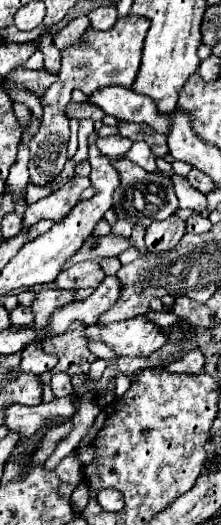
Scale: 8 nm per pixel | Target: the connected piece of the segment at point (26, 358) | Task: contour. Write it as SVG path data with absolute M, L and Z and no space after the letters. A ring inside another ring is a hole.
M36 344L36 348L26 348L22 352L22 362L20 368L24 372L34 372L34 374L44 374L52 370L58 364L58 356L44 352L42 344Z

